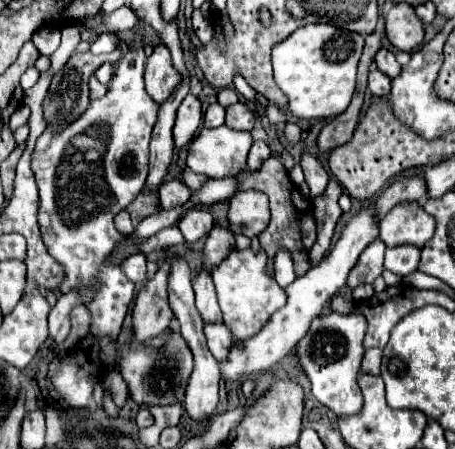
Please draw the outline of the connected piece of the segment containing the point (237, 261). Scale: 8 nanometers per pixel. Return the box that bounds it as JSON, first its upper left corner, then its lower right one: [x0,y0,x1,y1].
[213,248,285,338]

